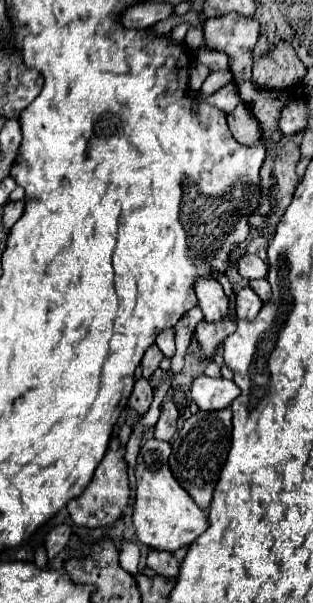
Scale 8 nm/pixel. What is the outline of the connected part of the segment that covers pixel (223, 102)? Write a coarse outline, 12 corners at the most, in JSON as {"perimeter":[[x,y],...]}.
{"perimeter":[[229,82],[213,96],[205,96],[213,106],[231,112],[241,104],[235,82]]}

